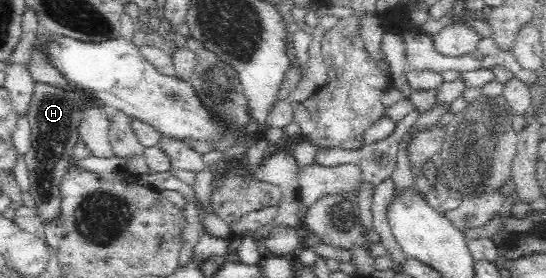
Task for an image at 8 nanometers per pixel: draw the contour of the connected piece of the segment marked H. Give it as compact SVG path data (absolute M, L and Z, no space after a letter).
M35 82L32 103L26 117L31 129L31 148L25 155L25 163L30 179L28 191L34 198L34 210L43 225L60 221L64 200L60 184L72 168L73 148L78 142L78 124L82 121L85 111L91 109L105 110L106 121L109 127L113 126L114 111L100 104L91 93L74 87L63 88Z

